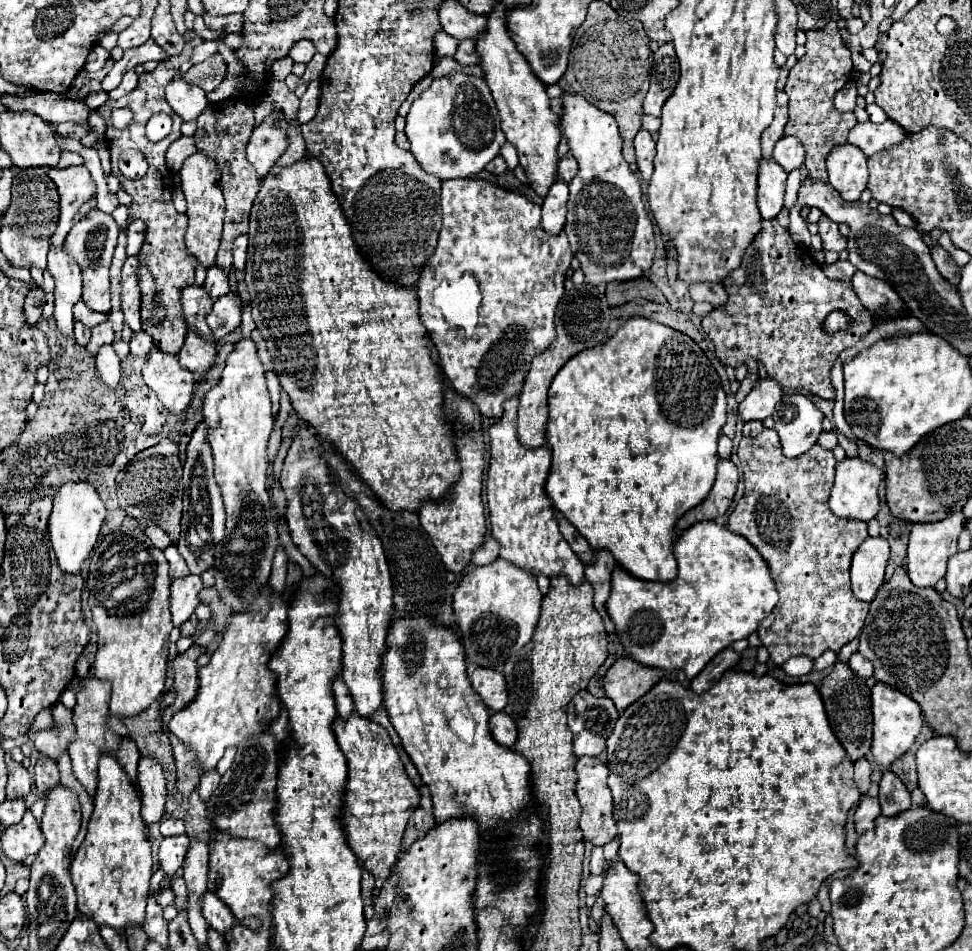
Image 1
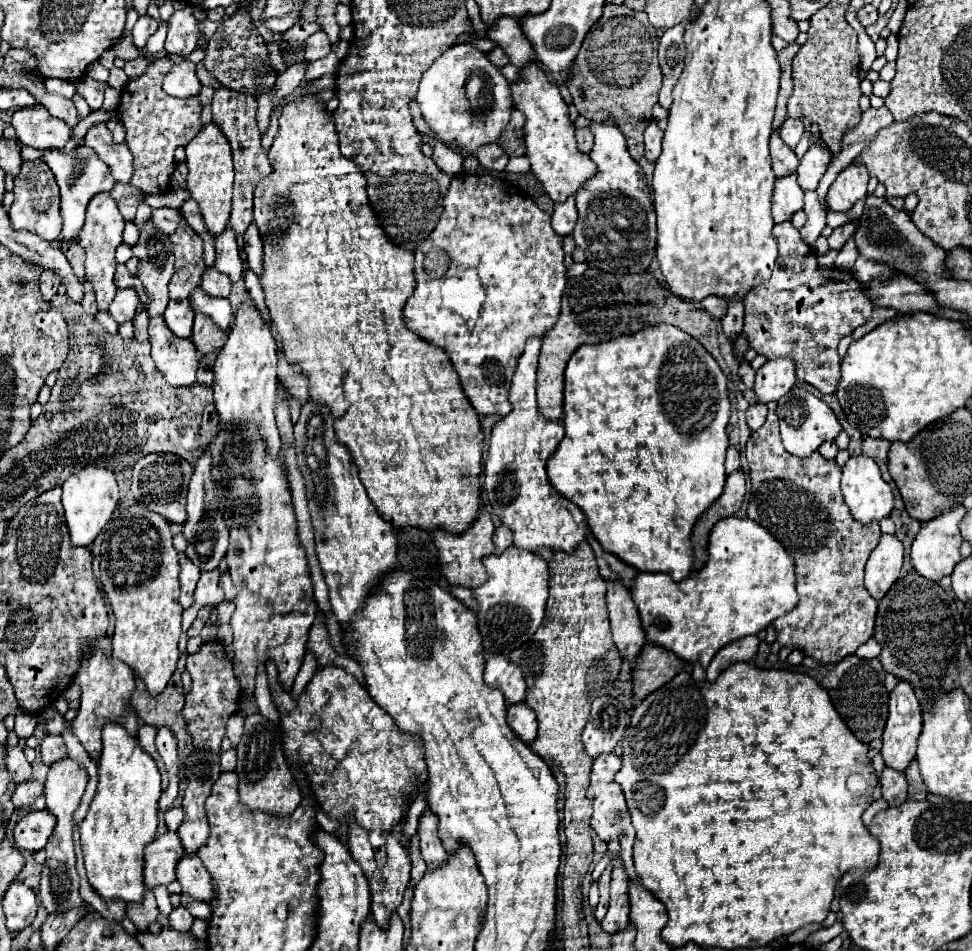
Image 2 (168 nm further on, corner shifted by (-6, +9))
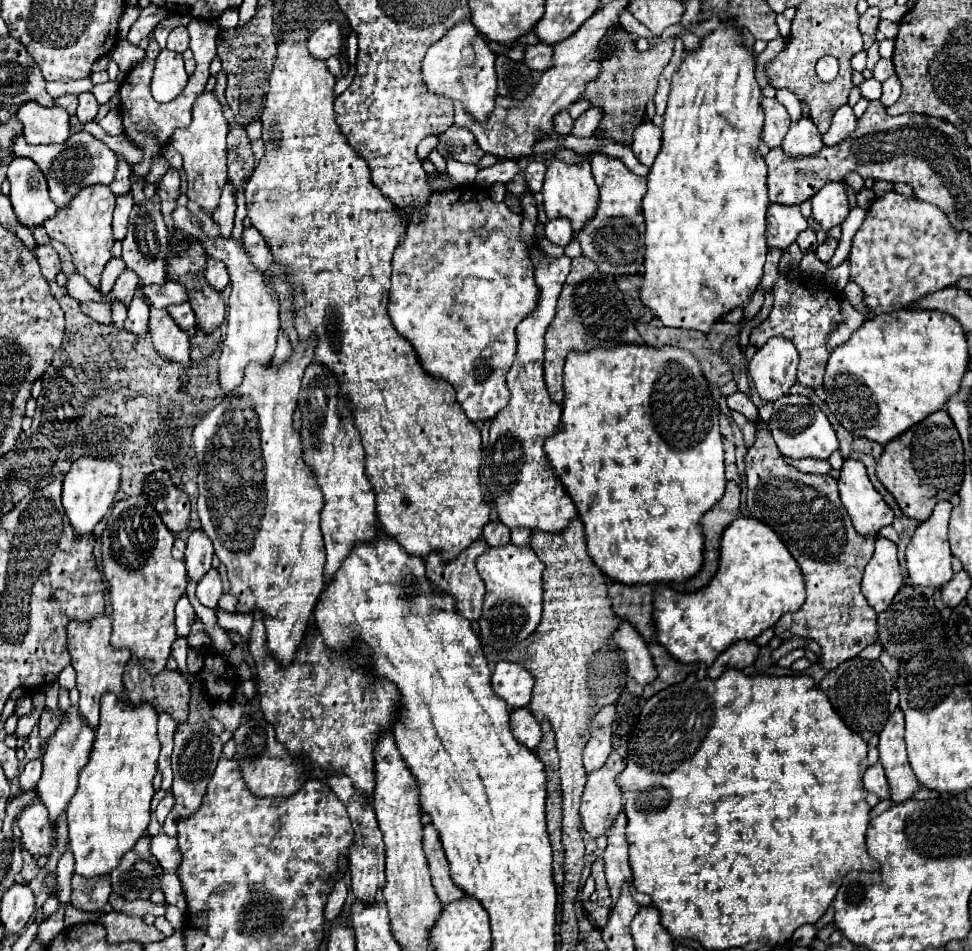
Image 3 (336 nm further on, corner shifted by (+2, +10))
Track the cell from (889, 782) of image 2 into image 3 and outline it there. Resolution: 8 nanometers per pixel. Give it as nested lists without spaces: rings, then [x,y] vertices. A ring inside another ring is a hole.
[[[876,762],[874,766],[870,766],[864,774],[864,786],[868,792],[874,792],[878,794],[880,798],[888,798],[888,780],[886,780],[886,774],[884,774],[884,768],[880,762]]]

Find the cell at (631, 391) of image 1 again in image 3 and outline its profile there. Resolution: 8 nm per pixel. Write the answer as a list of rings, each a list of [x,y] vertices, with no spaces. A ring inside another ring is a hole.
[[[622,344],[612,350],[590,350],[590,352],[570,352],[564,366],[564,408],[562,420],[556,428],[554,436],[550,436],[544,444],[544,452],[548,454],[550,464],[556,474],[562,478],[570,498],[578,508],[578,516],[584,524],[586,548],[592,562],[598,570],[610,580],[620,584],[668,584],[668,582],[686,582],[696,576],[704,564],[704,532],[702,532],[702,516],[724,496],[726,476],[724,476],[724,448],[722,434],[718,432],[718,408],[714,406],[710,386],[700,370],[698,360],[682,348],[664,346],[636,346]]]

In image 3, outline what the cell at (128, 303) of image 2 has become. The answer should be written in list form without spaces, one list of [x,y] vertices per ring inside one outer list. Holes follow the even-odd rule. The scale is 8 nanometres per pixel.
[[[128,268],[118,276],[114,288],[112,288],[112,296],[116,296],[118,300],[122,300],[124,304],[130,304],[134,298],[134,290],[138,288],[140,278],[136,276],[136,272],[130,272]]]

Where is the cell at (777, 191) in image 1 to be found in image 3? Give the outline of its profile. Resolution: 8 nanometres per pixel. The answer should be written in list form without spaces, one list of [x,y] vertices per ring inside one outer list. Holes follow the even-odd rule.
[[[772,204],[768,208],[768,246],[786,252],[796,240],[798,234],[808,228],[806,218],[802,216],[800,208],[784,208]]]

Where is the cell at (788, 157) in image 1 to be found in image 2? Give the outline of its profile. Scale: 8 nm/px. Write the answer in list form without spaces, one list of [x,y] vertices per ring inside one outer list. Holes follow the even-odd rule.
[[[786,119],[780,127],[780,135],[788,147],[796,147],[804,135],[804,123],[800,119]]]

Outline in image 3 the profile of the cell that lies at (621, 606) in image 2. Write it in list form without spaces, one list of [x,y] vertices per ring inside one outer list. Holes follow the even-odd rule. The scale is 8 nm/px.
[[[626,620],[616,630],[614,642],[626,654],[626,664],[628,664],[626,690],[634,698],[640,698],[644,688],[658,676],[654,662],[652,662],[652,656],[648,652],[648,646],[642,640],[642,636],[636,632],[636,628],[632,628]]]

